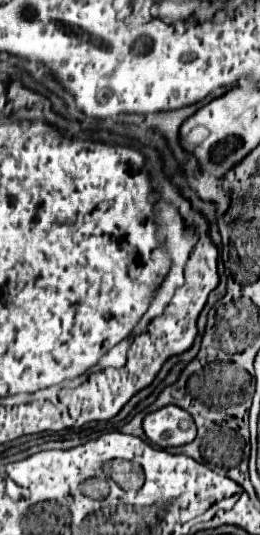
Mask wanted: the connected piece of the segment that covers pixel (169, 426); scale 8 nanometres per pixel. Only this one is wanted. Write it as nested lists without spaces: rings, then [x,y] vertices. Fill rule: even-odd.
[[[168,404],[160,410],[146,414],[146,418],[142,420],[142,428],[146,438],[160,448],[184,446],[196,436],[192,414],[176,404]]]

